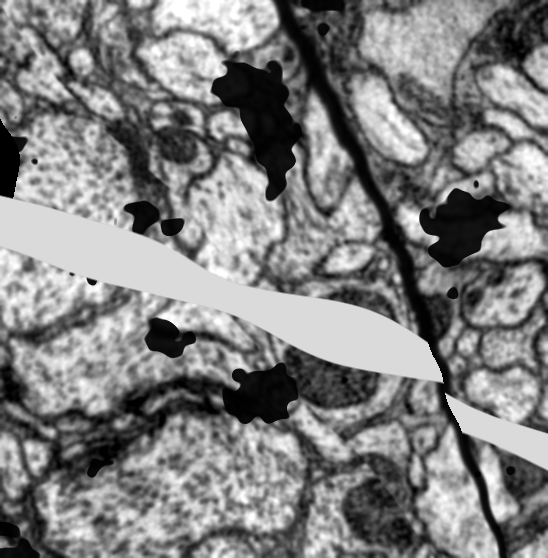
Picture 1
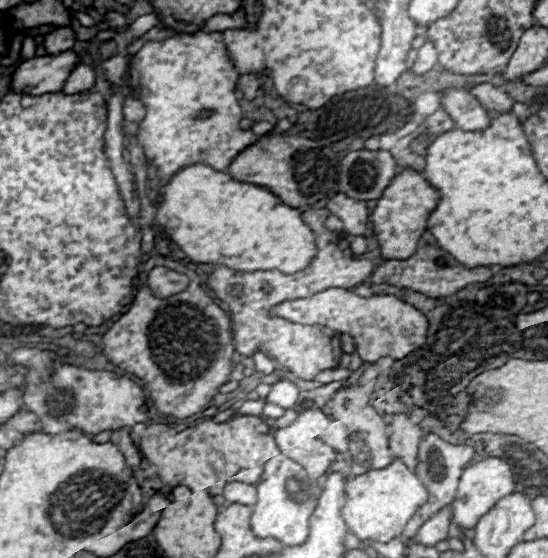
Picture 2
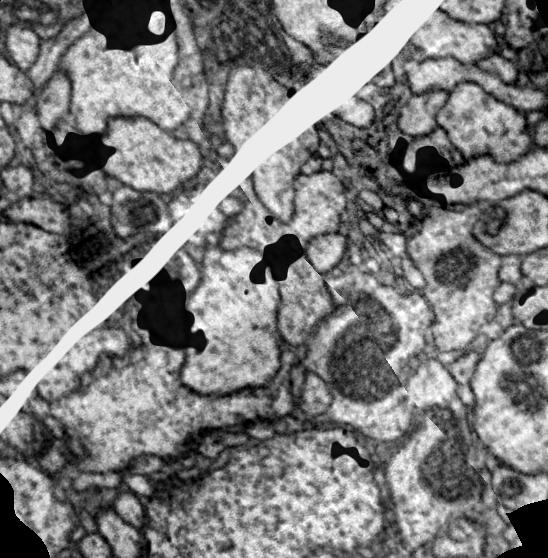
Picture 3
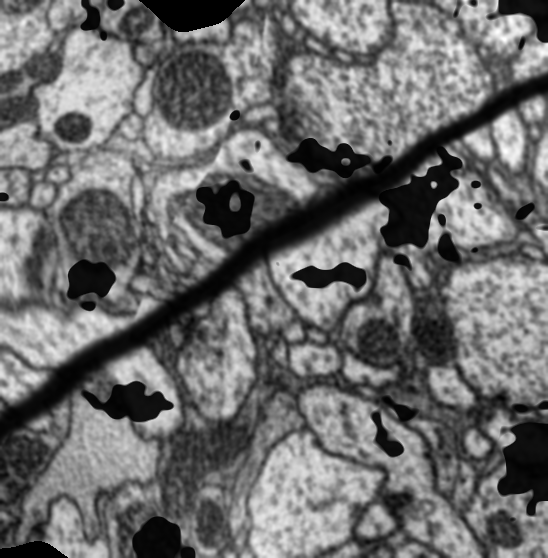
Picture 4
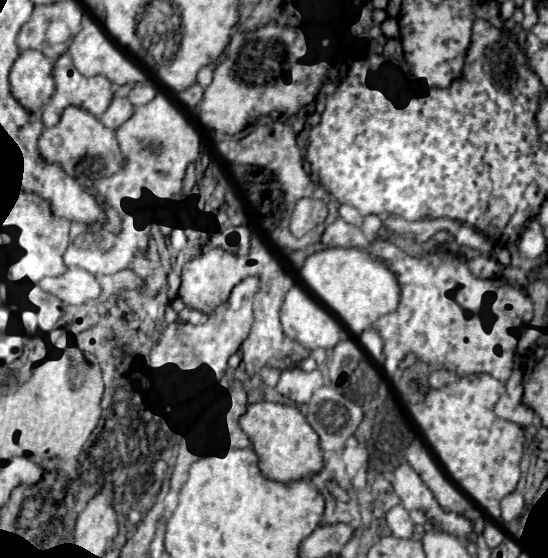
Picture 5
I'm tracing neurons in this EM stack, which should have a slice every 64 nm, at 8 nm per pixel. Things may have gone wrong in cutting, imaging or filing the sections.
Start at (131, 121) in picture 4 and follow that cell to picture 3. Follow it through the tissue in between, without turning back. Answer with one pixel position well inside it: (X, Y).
(462, 369)

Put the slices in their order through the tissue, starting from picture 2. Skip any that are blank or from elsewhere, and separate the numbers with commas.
2, 5, 3, 1, 4

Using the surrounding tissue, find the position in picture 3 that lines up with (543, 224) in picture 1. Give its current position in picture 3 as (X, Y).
(511, 157)

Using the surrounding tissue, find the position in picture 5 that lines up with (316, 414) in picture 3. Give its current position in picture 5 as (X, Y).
(319, 199)

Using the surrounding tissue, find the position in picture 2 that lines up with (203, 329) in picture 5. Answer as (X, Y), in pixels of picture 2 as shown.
(356, 331)

